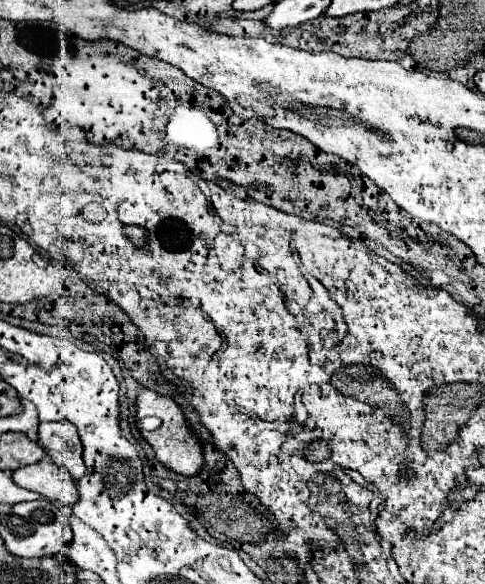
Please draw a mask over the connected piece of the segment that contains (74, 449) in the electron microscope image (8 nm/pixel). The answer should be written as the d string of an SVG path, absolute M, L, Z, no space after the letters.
M64 420L42 422L38 434L38 442L42 444L42 448L52 456L56 464L66 468L74 476L74 480L86 474L86 466L82 460L82 442L78 438L76 426Z

